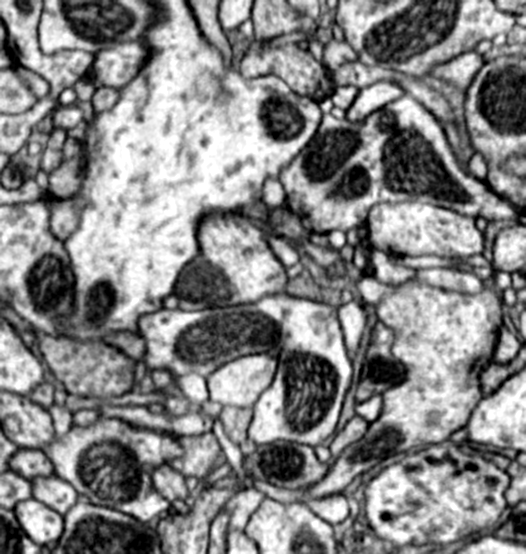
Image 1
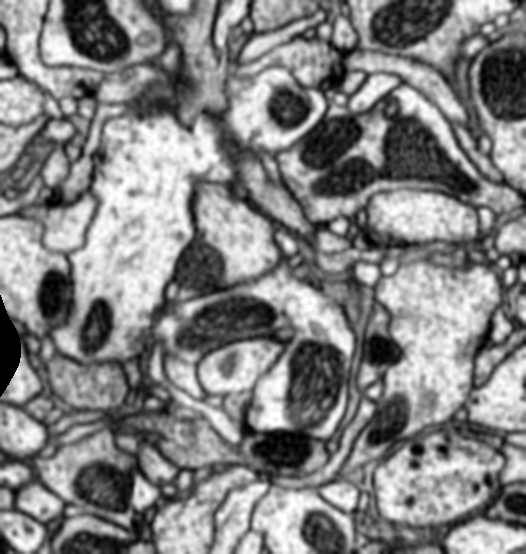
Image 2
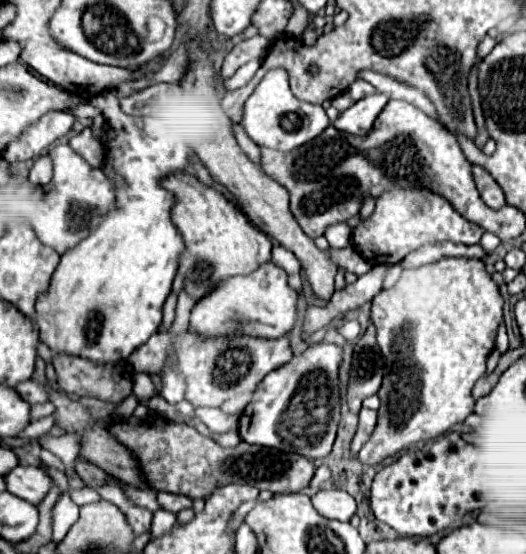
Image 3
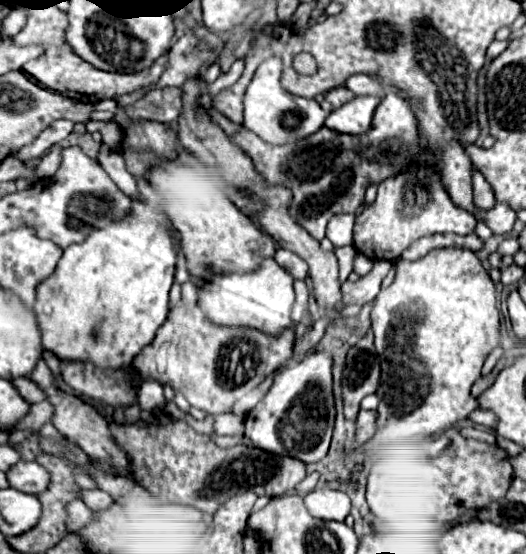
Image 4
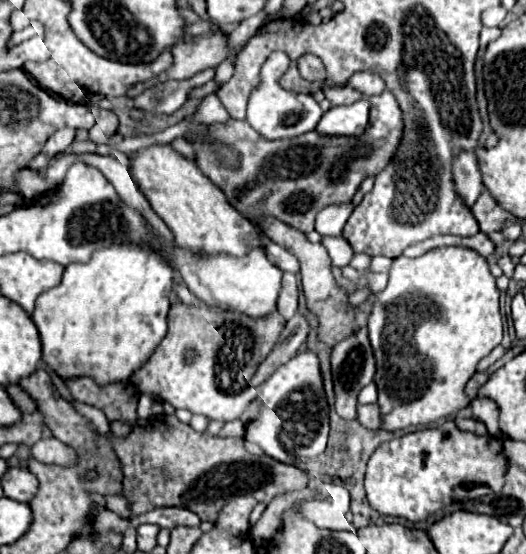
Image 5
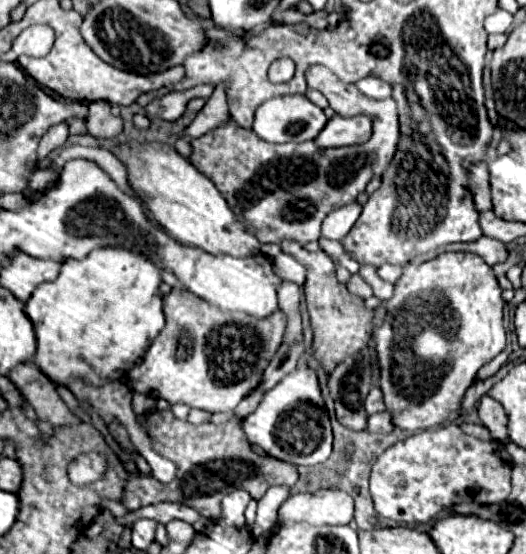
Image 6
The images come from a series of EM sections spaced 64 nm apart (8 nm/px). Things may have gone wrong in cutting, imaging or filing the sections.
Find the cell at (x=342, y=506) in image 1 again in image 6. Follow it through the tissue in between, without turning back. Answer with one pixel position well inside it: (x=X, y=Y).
(x=330, y=507)

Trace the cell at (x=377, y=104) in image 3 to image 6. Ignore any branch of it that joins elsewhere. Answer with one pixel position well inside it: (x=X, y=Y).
(x=352, y=130)

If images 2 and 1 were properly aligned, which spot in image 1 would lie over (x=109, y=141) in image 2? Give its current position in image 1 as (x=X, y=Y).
(x=110, y=129)

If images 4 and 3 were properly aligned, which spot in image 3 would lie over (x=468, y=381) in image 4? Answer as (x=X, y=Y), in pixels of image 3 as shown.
(x=471, y=383)

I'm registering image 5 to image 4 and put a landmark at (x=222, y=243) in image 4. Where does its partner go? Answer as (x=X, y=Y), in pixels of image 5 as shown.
(x=213, y=236)

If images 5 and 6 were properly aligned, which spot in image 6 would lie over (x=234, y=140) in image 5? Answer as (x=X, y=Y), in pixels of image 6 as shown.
(x=239, y=147)

